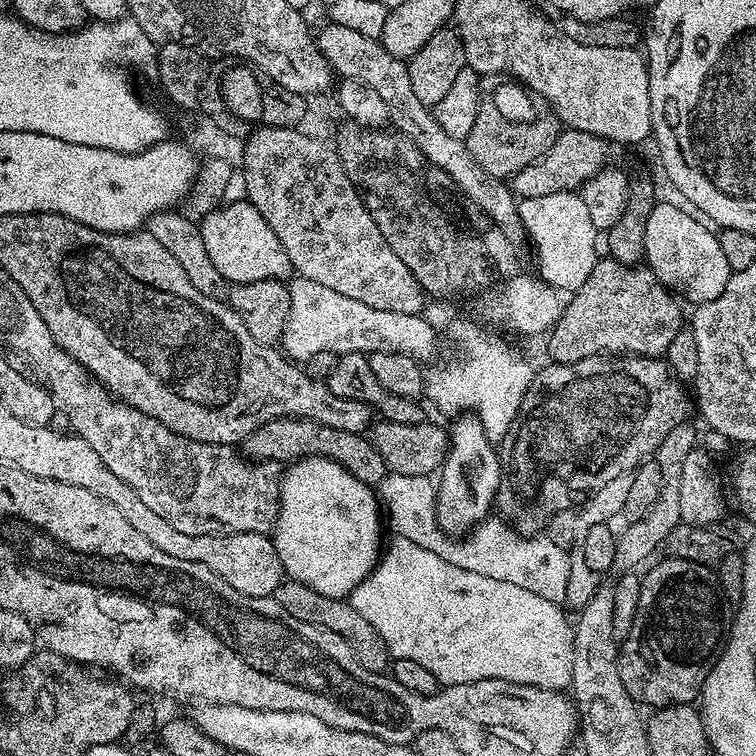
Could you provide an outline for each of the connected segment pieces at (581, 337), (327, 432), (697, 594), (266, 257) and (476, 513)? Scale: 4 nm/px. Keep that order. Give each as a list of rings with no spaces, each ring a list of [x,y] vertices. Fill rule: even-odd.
[[[611,258],[597,259],[586,282],[571,293],[570,302],[563,305],[563,312],[547,333],[548,357],[553,364],[573,364],[582,358],[601,354],[627,354],[630,356],[663,357],[681,328],[685,327],[686,316],[680,313],[681,301],[664,287],[651,268],[623,264]]]
[[[301,416],[274,418],[258,426],[254,434],[250,434],[242,441],[242,448],[247,459],[253,462],[281,462],[280,460],[295,462],[303,460],[306,456],[325,456],[338,462],[350,474],[354,474],[354,478],[373,486],[380,484],[384,476],[389,473],[386,462],[382,462],[382,454],[378,454],[378,450],[367,435],[334,430],[330,426],[316,424],[313,420],[307,420]]]
[[[664,558],[661,564],[643,573],[636,617],[632,629],[619,645],[622,686],[626,686],[630,698],[641,706],[653,704],[651,707],[656,710],[671,708],[674,704],[692,704],[703,690],[706,678],[724,652],[724,647],[728,645],[733,619],[724,593],[720,591],[716,573],[709,565]]]
[[[240,198],[233,204],[221,204],[206,214],[199,225],[202,242],[210,253],[214,267],[229,285],[263,280],[287,281],[293,275],[292,263],[290,258],[286,258],[286,250],[282,250],[282,242],[278,242],[278,234],[270,230],[266,218],[258,214],[258,210],[247,198]]]
[[[460,414],[453,420],[456,421],[450,424],[451,447],[449,447],[448,455],[444,457],[443,465],[438,473],[436,514],[437,522],[445,533],[464,534],[487,520],[493,511],[496,491],[500,488],[500,457],[493,441],[486,434],[482,422],[474,414]]]

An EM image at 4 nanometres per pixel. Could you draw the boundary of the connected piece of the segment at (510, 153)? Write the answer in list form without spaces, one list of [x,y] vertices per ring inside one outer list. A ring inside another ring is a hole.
[[[500,72],[486,74],[480,77],[478,119],[466,143],[474,162],[478,162],[486,174],[511,178],[542,155],[556,140],[561,128],[548,103],[529,92],[520,81]]]

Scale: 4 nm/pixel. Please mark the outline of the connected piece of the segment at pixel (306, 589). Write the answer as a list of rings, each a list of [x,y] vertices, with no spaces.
[[[287,578],[277,586],[274,598],[278,606],[282,606],[286,614],[290,614],[290,618],[298,618],[342,637],[350,650],[354,650],[354,658],[358,658],[358,662],[366,666],[366,670],[384,672],[389,667],[388,647],[386,642],[382,642],[382,634],[378,634],[378,630],[374,630],[374,626],[370,626],[370,622],[366,622],[366,618],[362,618],[362,614],[358,614],[358,610],[354,610],[354,606],[347,599],[326,598],[326,594],[318,594],[318,590],[310,590],[310,586]]]

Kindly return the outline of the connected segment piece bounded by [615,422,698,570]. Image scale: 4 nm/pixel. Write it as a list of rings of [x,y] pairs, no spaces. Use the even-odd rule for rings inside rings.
[[[685,422],[674,426],[666,438],[656,448],[654,459],[658,470],[662,470],[662,494],[658,494],[658,502],[644,515],[641,520],[631,521],[627,525],[628,529],[619,533],[616,542],[616,563],[615,567],[620,570],[632,570],[640,564],[648,555],[652,548],[656,548],[667,541],[668,535],[681,523],[680,507],[678,506],[678,486],[682,478],[682,462],[686,462],[686,454],[697,451],[696,432],[691,428],[691,423]]]

